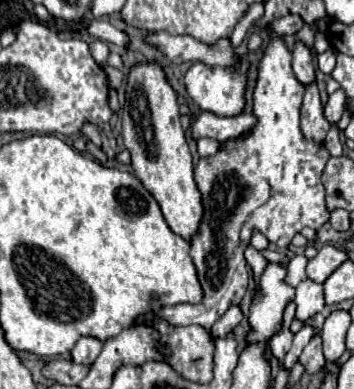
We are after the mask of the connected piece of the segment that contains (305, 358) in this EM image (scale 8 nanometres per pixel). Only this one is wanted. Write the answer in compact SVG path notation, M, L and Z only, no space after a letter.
M314 335L310 339L310 343L304 347L304 351L300 355L300 363L306 367L306 373L316 373L316 371L320 371L324 367L320 335Z

